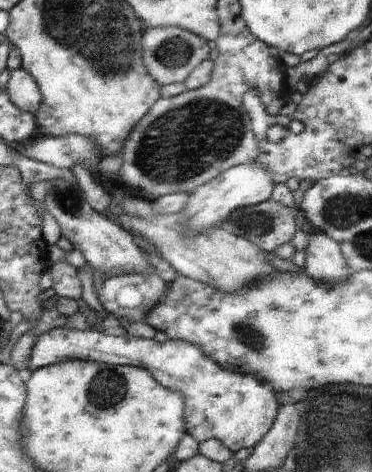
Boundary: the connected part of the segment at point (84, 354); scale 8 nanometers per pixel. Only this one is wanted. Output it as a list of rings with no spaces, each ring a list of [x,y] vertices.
[[[92,327],[87,330],[53,328],[35,338],[29,355],[27,374],[41,367],[67,360],[143,368],[165,389],[179,391],[185,401],[185,431],[201,443],[207,439],[221,441],[233,453],[254,448],[269,433],[280,404],[276,392],[266,381],[255,375],[241,375],[239,371],[223,369],[209,359],[200,347],[183,340],[168,338],[163,343],[141,339],[130,334],[113,336]]]

